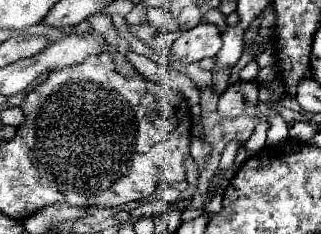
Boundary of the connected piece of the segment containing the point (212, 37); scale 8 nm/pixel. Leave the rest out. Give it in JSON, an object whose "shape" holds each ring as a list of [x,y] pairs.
{"shape":[[[198,24],[184,32],[172,48],[172,58],[184,64],[200,62],[206,56],[216,56],[222,48],[222,32],[214,24]]]}

